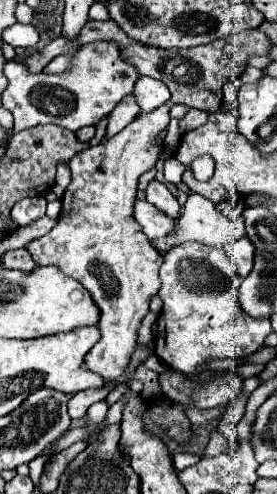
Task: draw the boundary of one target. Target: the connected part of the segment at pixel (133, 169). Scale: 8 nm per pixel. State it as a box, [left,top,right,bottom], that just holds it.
[28,101,172,419]

